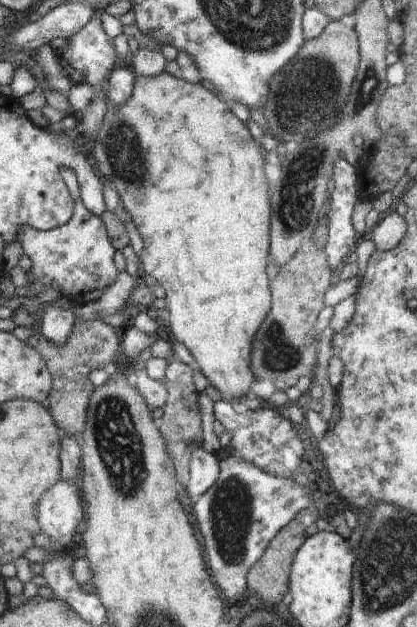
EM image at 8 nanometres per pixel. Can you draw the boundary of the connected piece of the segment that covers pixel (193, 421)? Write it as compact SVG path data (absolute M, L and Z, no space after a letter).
M174 357L169 361L164 381L164 387L167 389L168 397L166 403L162 406L163 416L159 421L161 433L166 439L166 449L175 465L177 481L184 487L189 482L189 461L192 452L201 447L202 443L202 421L200 420L200 405L198 404L199 392L196 390L192 381L194 367L180 361Z

